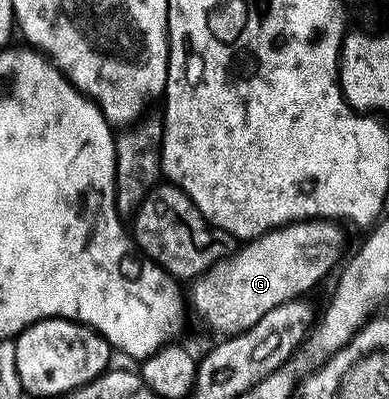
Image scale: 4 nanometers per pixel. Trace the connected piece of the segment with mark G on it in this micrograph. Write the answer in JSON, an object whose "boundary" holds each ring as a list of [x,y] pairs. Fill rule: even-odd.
{"boundary":[[[295,221],[292,225],[282,225],[280,229],[272,229],[261,237],[246,240],[245,245],[230,255],[215,263],[207,272],[201,274],[192,282],[188,290],[187,301],[197,312],[197,317],[218,338],[233,337],[236,333],[247,331],[271,311],[271,307],[279,307],[288,301],[304,298],[329,272],[334,272],[333,264],[340,262],[341,248],[345,245],[345,237],[341,234],[342,226],[332,221]]]}

